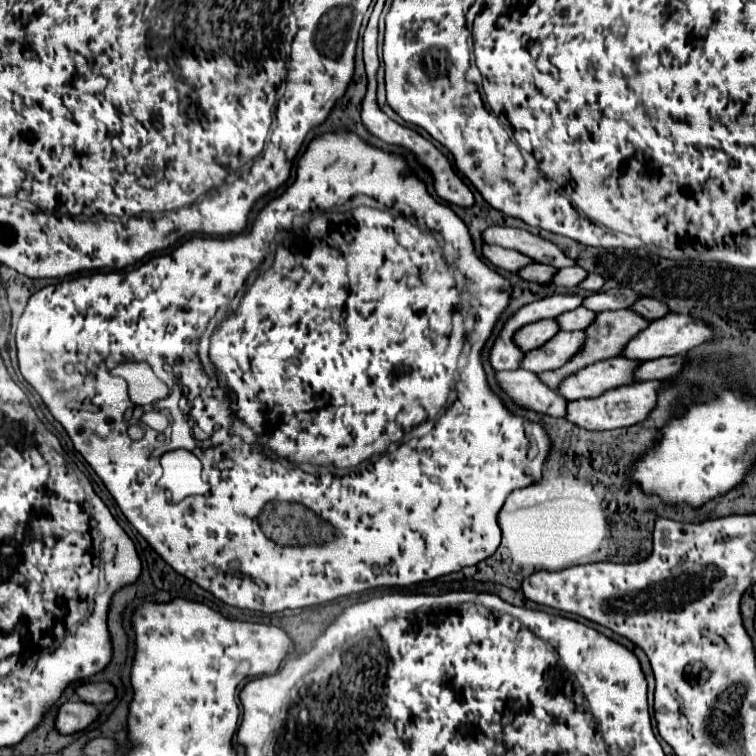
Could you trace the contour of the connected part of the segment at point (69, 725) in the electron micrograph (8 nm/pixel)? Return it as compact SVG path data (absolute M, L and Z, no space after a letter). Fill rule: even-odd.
M82 701L62 703L54 715L54 729L62 735L76 733L88 727L96 717L98 717L98 709L94 705L88 705Z

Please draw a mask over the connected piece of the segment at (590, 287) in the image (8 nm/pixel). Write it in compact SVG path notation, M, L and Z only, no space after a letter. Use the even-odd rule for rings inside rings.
M590 273L580 285L578 285L578 289L586 289L586 291L600 291L600 287L604 285L604 279L602 277L598 277L598 275L594 275L594 273Z

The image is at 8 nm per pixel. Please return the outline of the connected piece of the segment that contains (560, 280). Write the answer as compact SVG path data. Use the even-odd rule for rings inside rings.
M566 267L566 269L558 269L556 271L556 277L552 277L552 285L558 285L558 287L576 287L582 279L586 277L586 271L584 269L578 269L578 267Z

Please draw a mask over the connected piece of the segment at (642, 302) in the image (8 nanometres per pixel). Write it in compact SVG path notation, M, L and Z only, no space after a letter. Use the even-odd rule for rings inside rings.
M648 297L638 299L638 301L630 307L630 311L640 313L640 317L644 317L644 319L648 319L648 321L658 319L658 317L664 317L664 315L668 313L668 309L666 309L664 303L660 305L660 301L654 301L654 299L648 299Z

